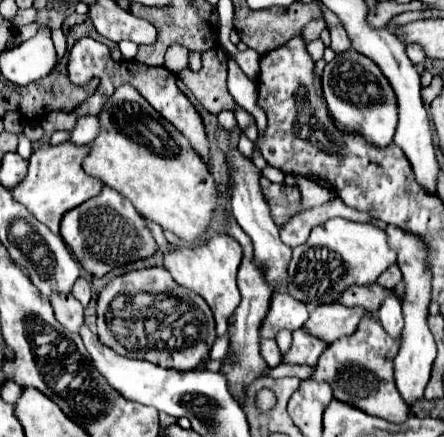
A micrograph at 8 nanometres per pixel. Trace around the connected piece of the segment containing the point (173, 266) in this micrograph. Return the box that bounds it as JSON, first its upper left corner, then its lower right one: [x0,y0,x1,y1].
[163,235,243,337]

